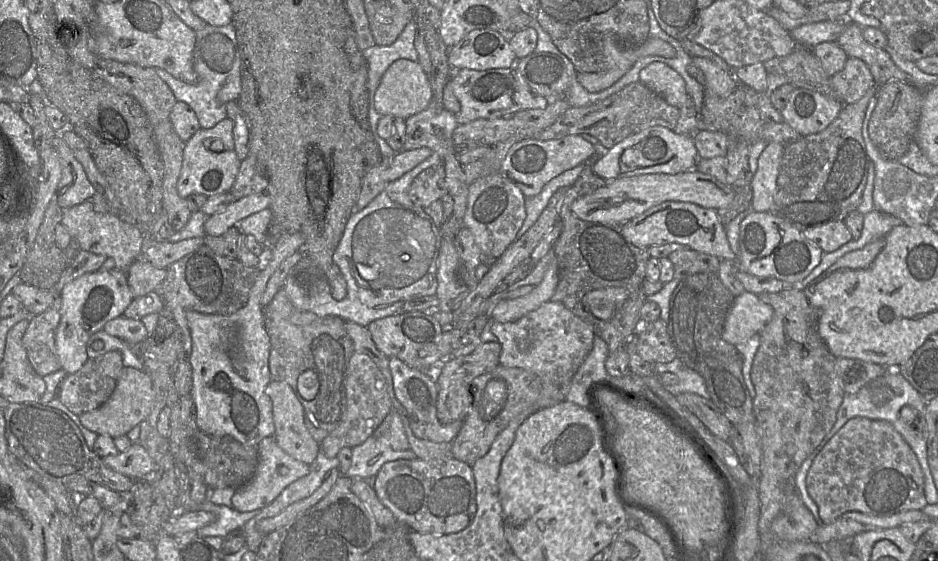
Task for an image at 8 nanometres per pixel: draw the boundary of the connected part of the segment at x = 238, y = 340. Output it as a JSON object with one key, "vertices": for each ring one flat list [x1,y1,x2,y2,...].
{"vertices":[[302,233,282,236,272,248,265,248,265,257,257,279,251,288,246,305,230,315,205,314,194,310,186,312,186,319,192,337,191,396,195,404,196,424,209,436,230,435,245,445,258,446,265,437,274,437,275,425,272,414,272,401,266,393,271,382,269,369,270,339,265,328,261,298,267,282,281,262,297,251,305,238]]}

